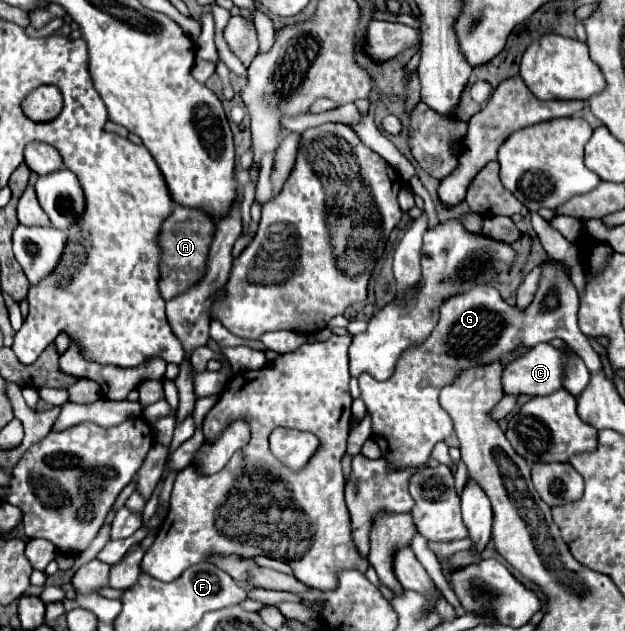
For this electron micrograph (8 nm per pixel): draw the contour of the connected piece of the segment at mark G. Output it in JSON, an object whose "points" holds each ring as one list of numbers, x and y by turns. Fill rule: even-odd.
{"points":[[552,262,542,264,538,292,524,314,516,306,508,306,498,290,488,284,476,284,476,288,444,300,438,308,438,324,430,336,400,356,390,380,378,382,368,374,358,378,362,400,372,418,372,440,380,446,382,458,392,470,426,466,432,448,454,432,450,416,446,416,444,408,438,404,438,392,444,384,450,384,460,370,470,366,488,364,494,358,502,358,502,354,512,354,520,346,532,348,540,342,560,338,582,356,590,372,602,370,600,356,580,332,576,314,578,292,566,272]]}

